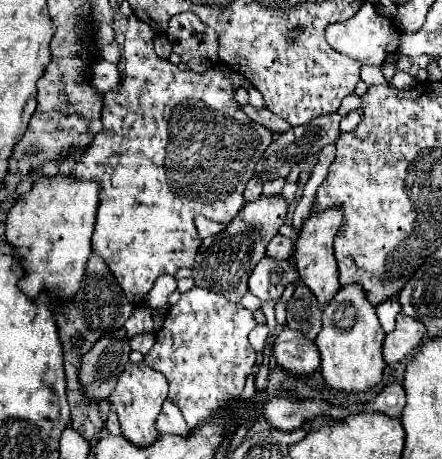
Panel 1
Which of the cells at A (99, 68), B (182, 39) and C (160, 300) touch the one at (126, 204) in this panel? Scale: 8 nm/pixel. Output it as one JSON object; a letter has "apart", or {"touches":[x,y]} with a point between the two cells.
{"A":{"touches":[115,91]},"B":{"touches":[199,72]},"C":{"touches":[154,283]}}

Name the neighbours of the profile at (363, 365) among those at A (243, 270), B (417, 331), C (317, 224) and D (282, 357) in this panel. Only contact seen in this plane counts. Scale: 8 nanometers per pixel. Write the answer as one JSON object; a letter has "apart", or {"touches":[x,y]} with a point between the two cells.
{"A":"apart","B":{"touches":[381,351]},"C":{"touches":[332,297]},"D":{"touches":[318,354]}}

